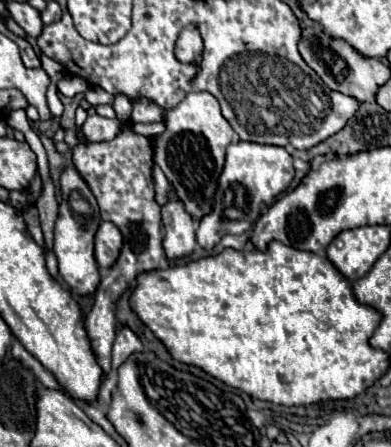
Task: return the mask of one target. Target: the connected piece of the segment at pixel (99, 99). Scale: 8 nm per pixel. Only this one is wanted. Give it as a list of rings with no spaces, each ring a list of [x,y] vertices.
[[[89,87],[89,89],[87,89],[87,93],[85,93],[85,99],[89,101],[89,105],[97,107],[97,105],[103,105],[103,103],[111,105],[115,97],[113,97],[113,95],[109,95],[107,91],[101,91],[101,87]]]

